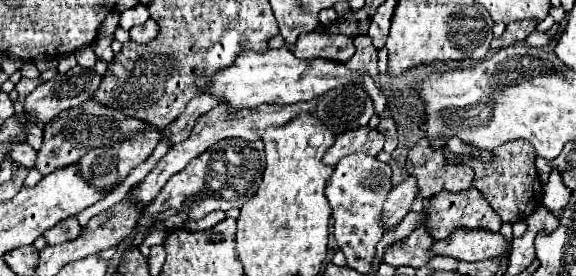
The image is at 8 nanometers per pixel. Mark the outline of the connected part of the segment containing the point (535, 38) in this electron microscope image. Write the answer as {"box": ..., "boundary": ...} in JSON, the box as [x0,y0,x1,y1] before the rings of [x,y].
{"box":[525,24,559,48],"boundary":[[[553,24],[553,26],[551,26],[549,30],[545,30],[545,32],[531,32],[531,34],[525,38],[525,44],[533,46],[533,48],[543,48],[543,46],[547,46],[549,38],[551,38],[553,34],[557,34],[557,30],[559,30],[559,24]]]}

